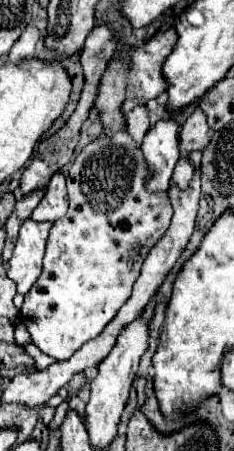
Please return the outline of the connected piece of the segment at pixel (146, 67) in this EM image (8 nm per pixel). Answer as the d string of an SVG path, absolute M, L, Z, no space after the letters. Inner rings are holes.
M175 28L157 32L153 38L135 46L133 52L133 70L127 82L127 98L123 102L123 112L145 104L165 92L165 82L161 76L161 66L177 44Z

